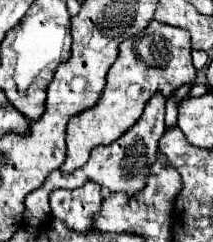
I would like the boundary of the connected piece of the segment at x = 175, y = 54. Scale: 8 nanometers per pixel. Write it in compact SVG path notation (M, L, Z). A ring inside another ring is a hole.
M152 20L138 36L124 40L118 48L118 60L112 64L110 72L106 74L106 86L102 90L96 108L88 108L68 120L66 126L66 162L62 164L62 172L74 172L86 160L92 148L100 144L112 144L118 140L128 128L132 128L150 96L154 92L162 92L170 96L174 88L194 82L196 68L192 66L190 58L190 34L182 28L166 26Z

